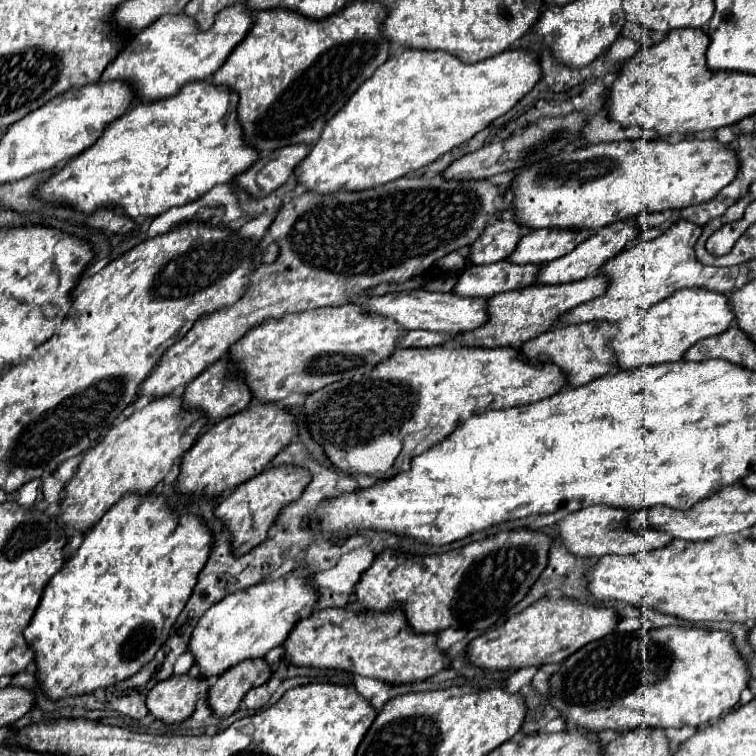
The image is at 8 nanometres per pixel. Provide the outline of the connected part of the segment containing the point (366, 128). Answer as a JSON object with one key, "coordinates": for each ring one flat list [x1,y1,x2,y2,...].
{"coordinates":[[404,50,398,58,388,58,368,78,356,94,340,108,340,114,324,126,320,142,312,146,308,156,296,166,296,182,306,186,308,192,334,194,340,190,372,190,390,180,418,170,454,146,470,140,476,132,484,130,492,120,506,114,532,86,540,80,540,66,534,54,526,50,504,50,498,56,464,64,454,54,442,50]]}

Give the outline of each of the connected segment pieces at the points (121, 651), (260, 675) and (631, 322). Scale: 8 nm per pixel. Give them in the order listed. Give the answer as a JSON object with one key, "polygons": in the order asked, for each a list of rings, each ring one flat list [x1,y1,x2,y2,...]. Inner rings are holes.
{"polygons":[[[128,494,124,496,118,504,114,504,104,516,102,520,86,534,82,546,78,548,76,554,72,554,64,568,54,574,54,578,48,582,48,586,44,588,44,594,42,594,42,600,34,612,34,618,30,620,30,624,26,626,24,630,24,638,28,642,28,646,32,648,34,652,34,664,36,664,36,684,38,688,50,698,50,700,60,700,60,698,66,698,66,696,80,696,80,694,90,694,94,692,96,688,108,688,108,686,114,686,126,678,130,678,132,674,136,674,140,668,144,668,152,658,154,654,158,652,158,648,166,642,168,634,170,634,170,628,174,626,178,614,184,610,190,594,192,594,192,588,196,584,196,576,198,572,204,568,206,560,208,560,208,554,210,554,210,530,196,518,196,516,188,516,188,514,182,514,182,516,176,516,172,514,164,500,160,496,154,496,154,494,148,494,148,496,136,496,136,494]],[[248,660,240,662,240,666,232,666,232,670,226,670,218,676,218,680,208,688,208,706,212,708,216,718,228,718,232,716,244,694,264,684,270,678,270,668,264,660]],[[684,288,660,304,640,310,618,322,618,334,610,340,610,352,616,358,618,370,640,364,662,364,682,360,684,352,698,340,722,334,734,320,726,296,704,288]]]}

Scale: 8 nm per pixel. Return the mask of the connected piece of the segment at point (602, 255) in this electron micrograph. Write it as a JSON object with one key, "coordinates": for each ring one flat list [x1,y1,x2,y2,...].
{"coordinates":[[614,222,608,224,600,230,596,230,590,238,586,238,586,242,580,242,572,252,568,252,562,258,556,258,548,264,542,264,538,274,536,274,536,284,564,284,564,282,574,282,574,280,582,280,586,276,594,276,598,274,600,266,604,262,608,262,612,256,620,254,624,250,624,246,634,240,640,234,640,230,634,224,628,222]]}

